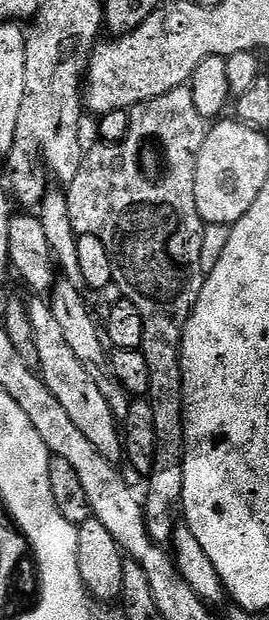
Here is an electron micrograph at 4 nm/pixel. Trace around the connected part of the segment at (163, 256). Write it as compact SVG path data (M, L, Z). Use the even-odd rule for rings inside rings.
M182 86L168 92L157 98L145 100L141 104L137 104L129 112L129 133L124 136L119 142L114 144L107 144L104 142L97 142L94 148L86 147L83 152L83 159L79 166L79 174L75 174L75 178L68 181L67 184L67 206L69 207L69 218L73 231L77 234L89 233L94 235L95 238L102 240L104 246L107 248L107 254L111 258L111 270L113 274L113 282L117 283L124 299L129 300L134 306L135 310L139 310L139 314L143 318L143 342L140 346L140 351L143 358L147 358L147 370L151 370L151 386L149 387L148 401L151 406L151 415L155 421L155 454L153 455L153 465L151 470L147 473L147 480L149 480L149 493L143 496L143 515L145 517L145 525L147 526L147 534L153 539L153 543L158 546L165 546L173 539L173 529L175 527L175 519L173 520L173 511L178 511L181 502L181 491L183 490L183 462L185 461L185 422L181 418L181 411L183 410L183 402L181 401L181 391L183 390L183 374L181 373L181 339L185 333L185 322L189 318L190 312L193 311L193 301L195 299L195 284L193 288L193 274L195 275L195 268L197 257L201 250L201 233L203 222L199 218L199 214L195 210L193 203L193 171L195 170L195 162L197 161L197 152L201 148L201 143L205 140L207 131L207 120L199 114L199 110L195 110L195 102L191 98L188 87ZM144 140L157 140L157 144L161 147L159 149L160 155L163 157L163 168L165 164L166 172L165 177L158 182L154 188L149 188L145 192L145 176L143 173L142 155L146 151L147 145Z

